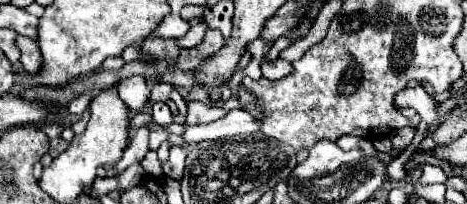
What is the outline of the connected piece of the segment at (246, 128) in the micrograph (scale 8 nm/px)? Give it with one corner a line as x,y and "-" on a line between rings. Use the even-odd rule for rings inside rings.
238,108
238,110
230,110
224,118
216,120
216,122
186,128
184,138
186,138
186,142
230,138
230,136
238,136
238,134
254,134
260,130
260,126
262,126
262,122
258,122
258,118
254,118
250,112

